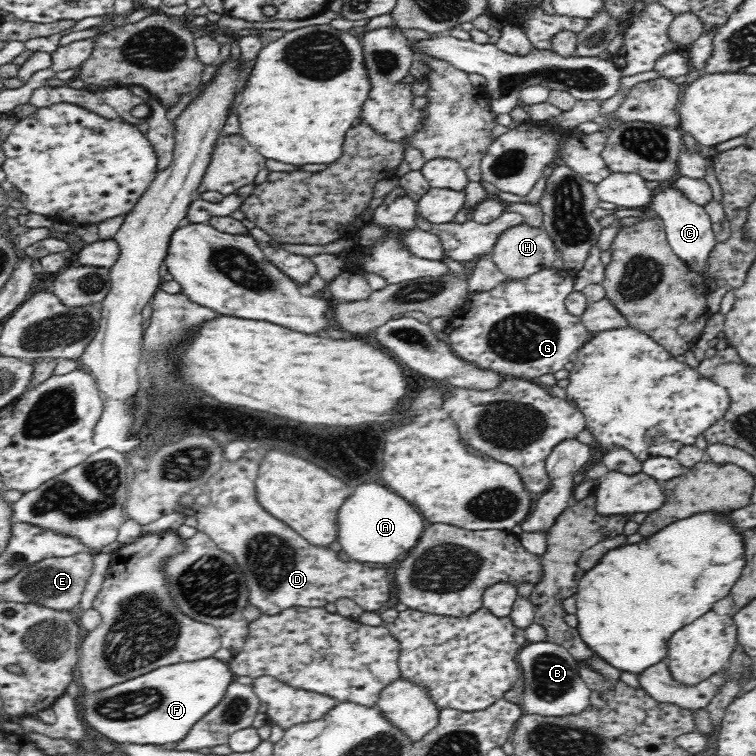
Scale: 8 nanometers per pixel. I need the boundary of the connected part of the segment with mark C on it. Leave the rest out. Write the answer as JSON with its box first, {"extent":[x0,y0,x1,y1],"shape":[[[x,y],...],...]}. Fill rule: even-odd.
{"extent":[650,184,716,275],"shape":[[[672,184],[660,190],[652,198],[650,208],[658,214],[665,226],[667,241],[674,253],[686,262],[690,270],[701,275],[705,267],[705,258],[716,244],[716,234],[710,227],[712,222],[704,207],[692,202],[682,189]]]}

